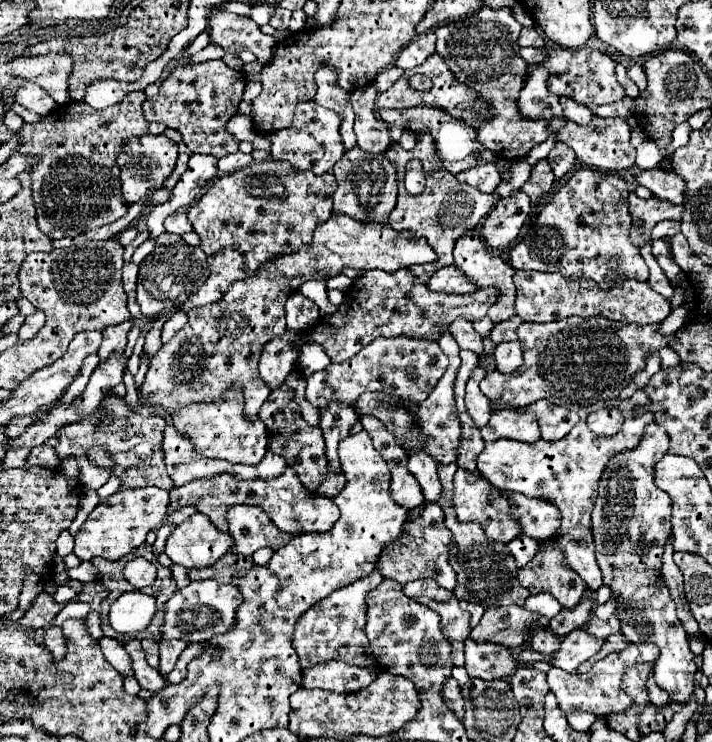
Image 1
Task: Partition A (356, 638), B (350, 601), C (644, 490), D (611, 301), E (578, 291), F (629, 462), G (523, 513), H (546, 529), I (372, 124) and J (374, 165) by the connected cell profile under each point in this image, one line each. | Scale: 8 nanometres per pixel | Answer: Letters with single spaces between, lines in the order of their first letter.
A B
C F
D E
G H
I
J

